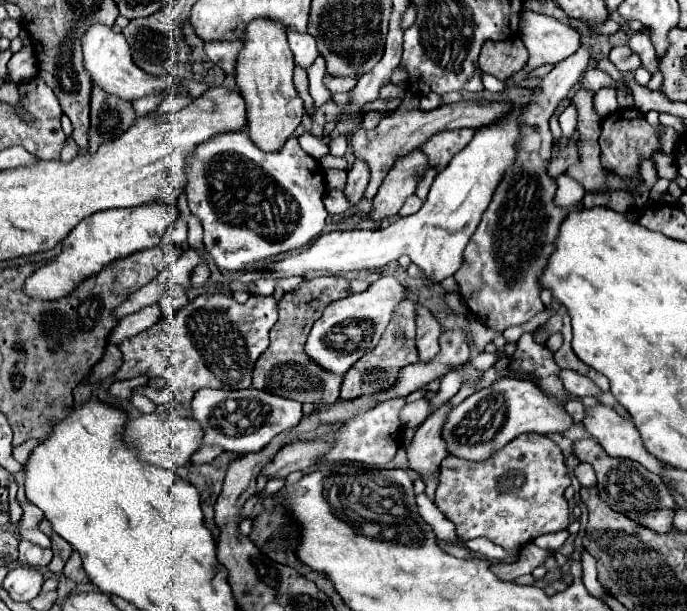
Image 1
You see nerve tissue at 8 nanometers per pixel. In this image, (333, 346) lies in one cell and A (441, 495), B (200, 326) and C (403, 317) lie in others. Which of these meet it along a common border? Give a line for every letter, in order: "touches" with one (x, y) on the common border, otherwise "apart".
A: apart
B: apart
C: touches (379, 339)

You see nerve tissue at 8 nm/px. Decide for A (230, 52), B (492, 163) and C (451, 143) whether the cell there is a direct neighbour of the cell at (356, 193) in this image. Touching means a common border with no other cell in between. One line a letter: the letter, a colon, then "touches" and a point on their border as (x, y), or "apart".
A: apart
B: apart
C: apart

